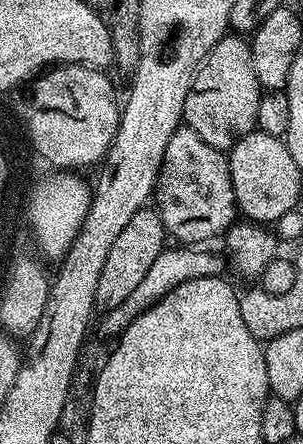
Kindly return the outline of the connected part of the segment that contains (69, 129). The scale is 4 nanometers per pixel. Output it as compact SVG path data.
M101 69L90 73L88 70L59 70L38 83L36 106L30 111L34 129L34 139L42 153L49 155L54 162L59 162L63 171L76 171L80 164L93 162L99 154L106 154L114 145L114 137L118 131L120 113L120 94L114 91L110 78Z

